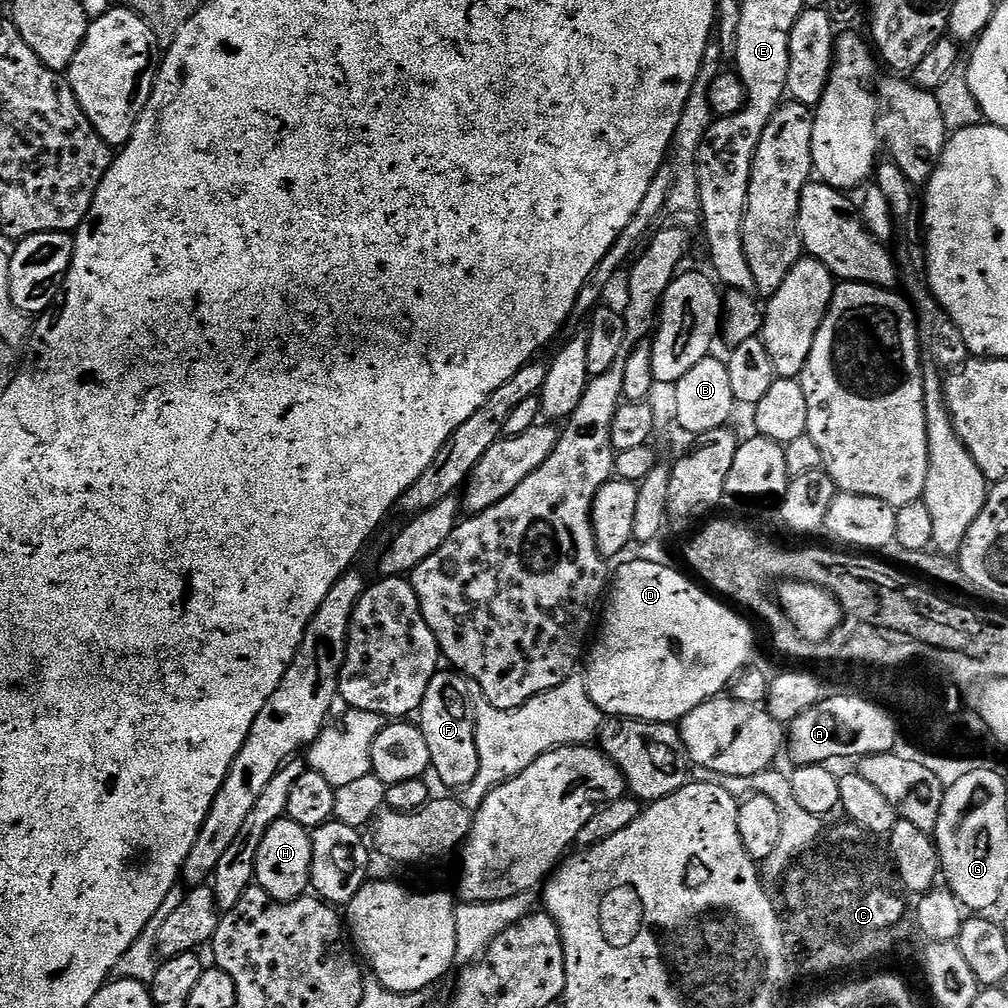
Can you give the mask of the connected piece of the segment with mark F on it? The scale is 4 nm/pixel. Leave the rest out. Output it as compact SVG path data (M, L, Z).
M455 670L437 671L418 713L418 727L426 738L430 750L430 768L448 788L463 790L470 788L474 778L478 778L478 746L476 745L476 713L473 701L468 701L470 684L461 673Z

